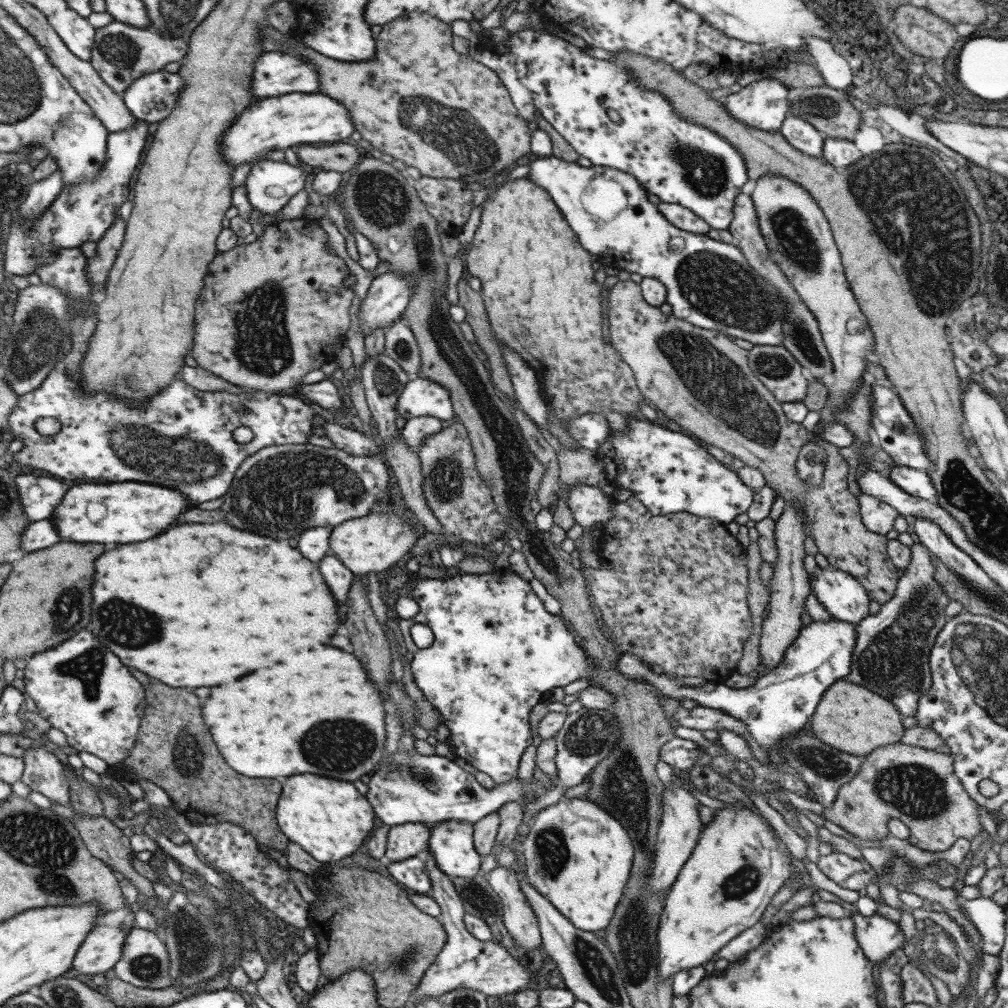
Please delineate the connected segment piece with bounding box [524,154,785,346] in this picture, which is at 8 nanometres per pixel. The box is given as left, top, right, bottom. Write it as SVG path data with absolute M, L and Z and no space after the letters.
M553 154L549 157L532 157L528 156L524 164L530 166L527 178L538 187L548 192L548 195L552 197L556 206L560 208L560 212L564 214L564 218L568 220L568 224L572 226L572 230L576 230L576 236L580 240L580 244L594 256L594 259L598 260L604 267L617 268L619 270L627 270L628 272L637 272L642 277L656 278L660 280L666 287L667 299L666 302L672 307L672 315L676 318L680 318L688 322L690 325L696 326L702 329L719 330L730 338L743 338L752 342L754 345L782 345L782 337L784 337L784 326L782 326L782 315L784 315L784 298L780 296L780 292L770 284L766 282L762 276L759 276L758 272L748 264L748 260L743 256L740 248L736 244L728 244L725 242L717 241L716 239L708 238L708 235L698 235L688 231L680 230L676 228L664 214L658 210L657 201L654 200L649 192L636 181L636 178L632 174L626 174L622 170L616 170L606 166L583 167L577 162L566 162L566 160L560 160Z

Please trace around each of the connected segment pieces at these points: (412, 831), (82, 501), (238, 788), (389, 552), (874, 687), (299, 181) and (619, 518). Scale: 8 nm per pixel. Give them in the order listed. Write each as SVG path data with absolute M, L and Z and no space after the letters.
M408 822L390 828L387 834L386 858L390 862L423 854L429 846L429 838L436 823Z
M120 482L120 484L82 484L72 486L66 496L62 498L60 506L56 506L52 514L52 522L56 526L56 532L62 542L98 542L98 544L130 544L140 542L146 538L152 538L174 524L174 518L180 516L184 510L190 508L190 504L184 504L186 498L182 498L176 490L168 490L154 484L142 484L142 482Z
M152 680L152 686L147 685L145 693L144 716L136 742L123 763L127 764L127 769L140 772L132 774L134 778L146 777L158 785L174 802L177 811L198 825L217 820L234 822L250 832L259 844L272 846L286 856L289 838L276 818L282 779L246 778L234 772L218 754L202 722L202 704L192 692Z
M393 513L370 514L365 518L350 519L331 528L329 537L329 553L354 575L365 576L370 572L382 572L408 555L416 545L418 534L404 519Z
M916 540L914 545L911 546L911 554L911 564L901 575L894 597L881 605L878 613L868 615L868 617L858 623L851 671L843 678L845 681L863 686L879 694L882 698L888 699L888 702L892 702L898 708L902 717L915 716L919 707L920 697L928 692L931 684L931 672L929 669L930 652L934 646L937 634L949 619L945 613L949 599L944 595L939 583L933 580L936 568L931 560L932 554Z
M264 159L252 164L245 184L252 208L269 216L288 205L305 182L306 173L299 167Z
M638 497L616 502L614 517L602 528L599 550L601 566L584 570L590 599L597 605L602 620L612 630L610 640L621 654L629 653L662 667L668 676L702 677L712 683L726 680L743 658L744 642L753 630L747 602L749 570L747 550L731 536L724 524L712 518L684 511L656 516Z

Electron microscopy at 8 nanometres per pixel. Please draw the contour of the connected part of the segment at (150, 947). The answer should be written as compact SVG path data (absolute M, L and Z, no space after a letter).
M134 927L126 934L120 960L113 968L114 974L116 974L116 978L124 982L129 982L132 986L137 986L138 988L151 988L156 990L172 987L169 960L168 949L166 949L161 934Z

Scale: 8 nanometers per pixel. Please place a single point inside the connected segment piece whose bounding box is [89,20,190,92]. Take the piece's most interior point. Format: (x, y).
(122, 53)

